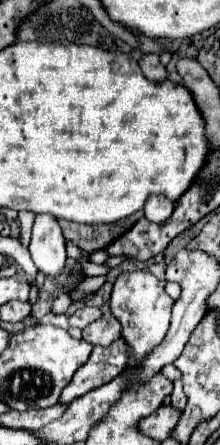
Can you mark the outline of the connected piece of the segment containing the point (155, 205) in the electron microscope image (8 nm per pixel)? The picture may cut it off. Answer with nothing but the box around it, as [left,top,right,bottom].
[143,195,175,223]

